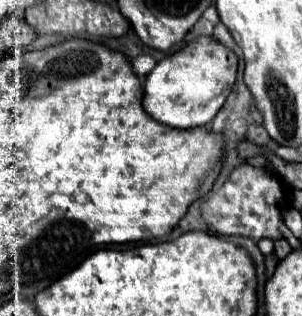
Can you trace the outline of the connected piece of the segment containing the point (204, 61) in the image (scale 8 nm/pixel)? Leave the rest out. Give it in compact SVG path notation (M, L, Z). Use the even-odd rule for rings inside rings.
M199 37L183 51L161 59L145 77L143 109L159 123L173 129L207 125L227 101L237 77L237 55L213 37Z

